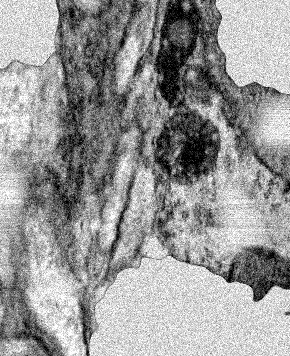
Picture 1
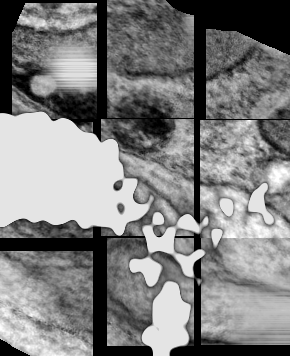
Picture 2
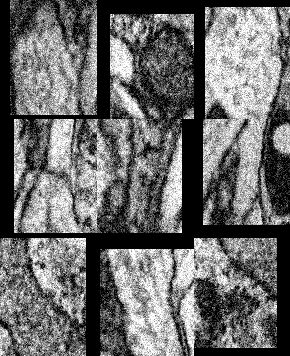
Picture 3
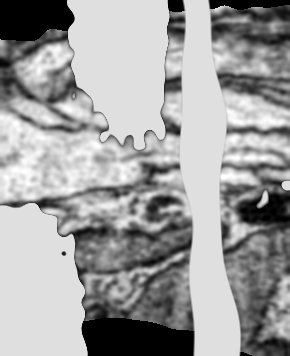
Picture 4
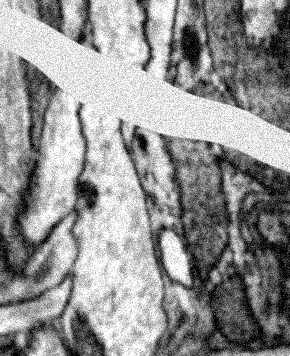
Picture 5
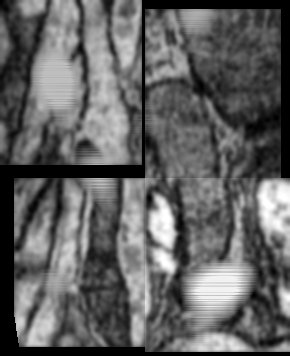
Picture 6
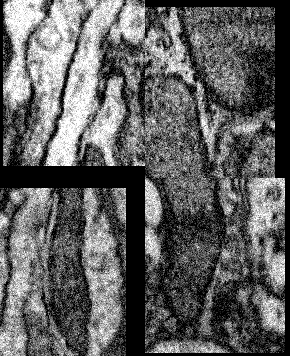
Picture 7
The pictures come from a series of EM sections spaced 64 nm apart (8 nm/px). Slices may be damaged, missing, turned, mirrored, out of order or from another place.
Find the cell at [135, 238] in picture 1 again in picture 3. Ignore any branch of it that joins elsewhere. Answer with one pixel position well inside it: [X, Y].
[59, 153]

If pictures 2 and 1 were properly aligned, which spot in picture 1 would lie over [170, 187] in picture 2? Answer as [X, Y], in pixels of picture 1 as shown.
[138, 204]

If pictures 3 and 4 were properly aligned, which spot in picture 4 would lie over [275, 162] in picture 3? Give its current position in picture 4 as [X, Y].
[276, 200]

